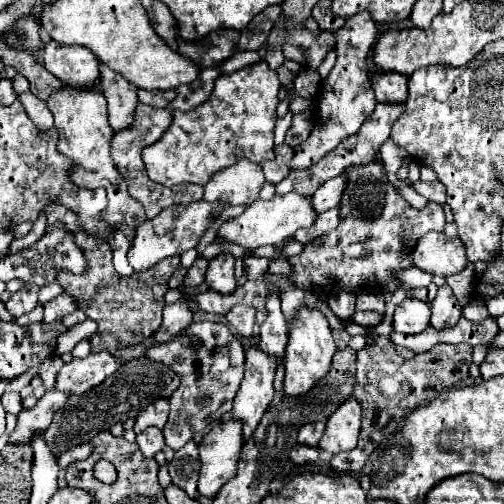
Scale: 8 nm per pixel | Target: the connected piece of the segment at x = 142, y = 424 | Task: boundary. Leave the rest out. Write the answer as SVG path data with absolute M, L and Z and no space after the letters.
M160 398L158 402L146 406L138 416L136 416L136 424L134 424L134 432L140 434L144 428L148 426L156 426L156 428L164 428L168 418L168 400Z

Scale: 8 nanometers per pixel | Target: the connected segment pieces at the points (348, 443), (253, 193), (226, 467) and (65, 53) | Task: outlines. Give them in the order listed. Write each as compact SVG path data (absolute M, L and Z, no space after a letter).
M350 396L326 422L326 430L324 436L320 440L320 448L330 452L330 454L338 454L344 450L352 450L358 442L358 434L360 434L360 416L362 408L360 402Z
M236 160L236 164L216 172L212 180L204 186L206 202L228 202L228 204L252 204L262 190L264 174L260 164L252 164L250 160Z
M228 420L216 424L200 442L200 480L198 492L202 496L216 496L228 478L236 474L236 464L242 450L242 424Z
M46 42L42 48L44 68L62 80L66 86L88 88L98 84L98 60L92 50L76 44Z

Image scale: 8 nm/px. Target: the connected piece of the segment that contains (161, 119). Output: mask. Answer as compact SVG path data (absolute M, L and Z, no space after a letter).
M138 102L136 106L136 112L134 112L134 120L128 128L124 130L118 130L114 132L114 138L112 138L112 154L114 154L114 162L116 162L116 168L120 170L120 174L124 176L126 184L128 184L128 192L144 204L146 208L146 218L154 218L154 214L158 214L160 210L164 208L170 208L174 204L184 204L186 198L196 198L196 194L192 196L192 190L190 186L186 188L180 188L180 190L170 190L170 188L162 188L162 190L152 190L150 188L150 178L146 176L146 168L144 168L144 162L140 158L140 150L146 146L146 144L152 144L156 142L166 130L168 126L172 124L172 114L168 110L156 110L152 106L146 106L142 102Z

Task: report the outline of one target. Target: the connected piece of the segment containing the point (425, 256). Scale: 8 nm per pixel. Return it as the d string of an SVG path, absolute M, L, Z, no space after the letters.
M428 232L418 240L412 252L412 264L430 274L456 274L466 266L464 246L458 238L448 238L442 232Z

